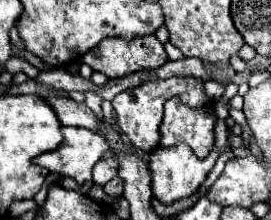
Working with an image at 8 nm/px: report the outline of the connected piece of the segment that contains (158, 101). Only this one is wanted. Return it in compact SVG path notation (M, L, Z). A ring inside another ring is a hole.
M189 77L149 81L137 89L129 89L113 99L113 109L117 113L117 125L131 139L131 143L135 147L139 147L143 151L153 151L159 145L159 141L161 141L159 127L163 121L163 105L171 97L181 97L183 103L187 103L187 105L211 105L211 99L203 91L203 81L189 79Z

